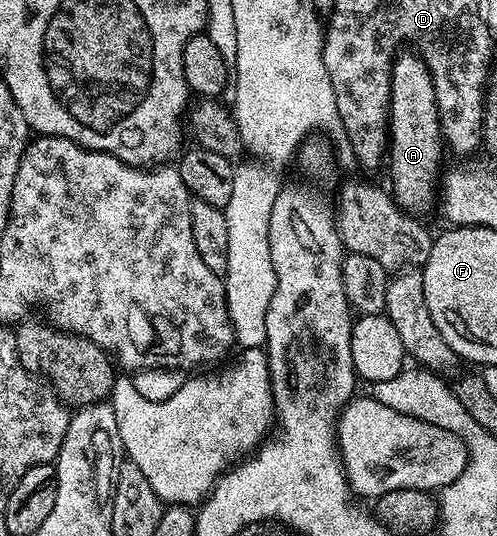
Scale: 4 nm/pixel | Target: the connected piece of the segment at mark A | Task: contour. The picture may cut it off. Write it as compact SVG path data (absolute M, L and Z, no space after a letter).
M402 50L393 58L389 82L387 167L389 163L389 179L393 182L391 194L397 206L414 217L424 216L424 211L432 207L434 210L439 195L439 172L442 170L441 147L443 151L441 120L437 117L431 73L416 51Z

